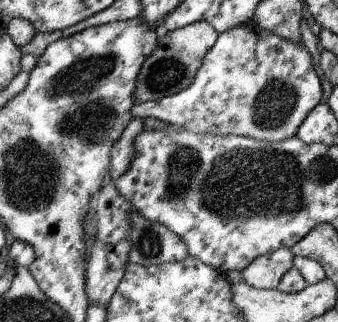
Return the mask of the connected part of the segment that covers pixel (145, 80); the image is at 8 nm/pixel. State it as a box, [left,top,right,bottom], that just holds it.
[135,19,220,104]

